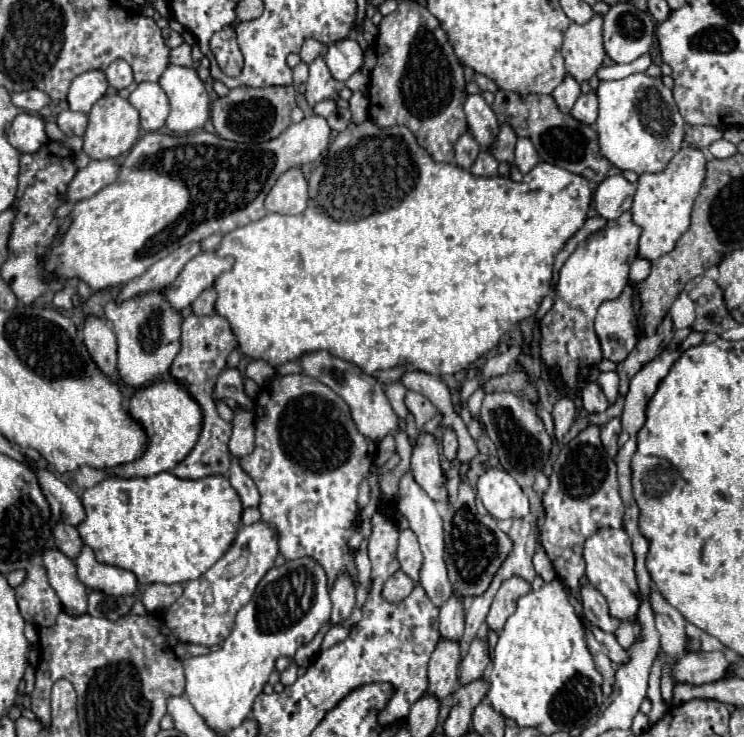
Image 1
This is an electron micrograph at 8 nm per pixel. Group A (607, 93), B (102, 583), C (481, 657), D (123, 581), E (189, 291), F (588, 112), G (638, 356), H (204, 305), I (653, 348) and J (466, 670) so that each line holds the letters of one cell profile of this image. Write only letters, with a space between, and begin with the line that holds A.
A
B D
C J
E
F
G I
H

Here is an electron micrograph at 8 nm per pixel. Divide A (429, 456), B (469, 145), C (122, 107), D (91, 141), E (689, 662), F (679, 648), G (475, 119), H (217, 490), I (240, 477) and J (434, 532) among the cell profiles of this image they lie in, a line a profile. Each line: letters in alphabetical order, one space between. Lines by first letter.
A
B
C D
E
F
G
H
I
J

